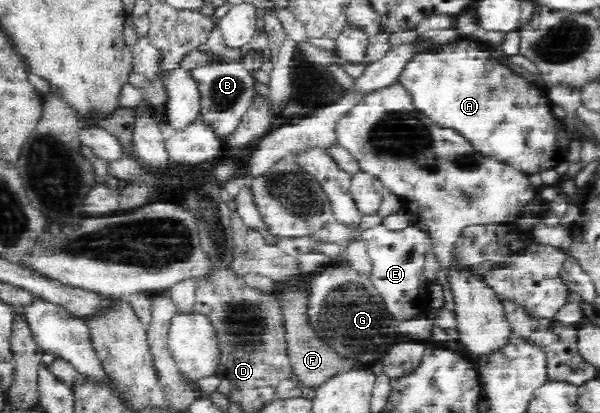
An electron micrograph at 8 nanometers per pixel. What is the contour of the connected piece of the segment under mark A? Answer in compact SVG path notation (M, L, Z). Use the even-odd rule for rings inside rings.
M460 38L454 43L441 44L438 50L423 52L405 66L399 81L407 87L415 108L441 127L457 131L481 156L508 164L523 174L537 174L565 162L571 137L564 123L553 116L553 104L547 99L545 87L537 88L534 83L514 73L484 44L477 46L467 42L469 39Z

